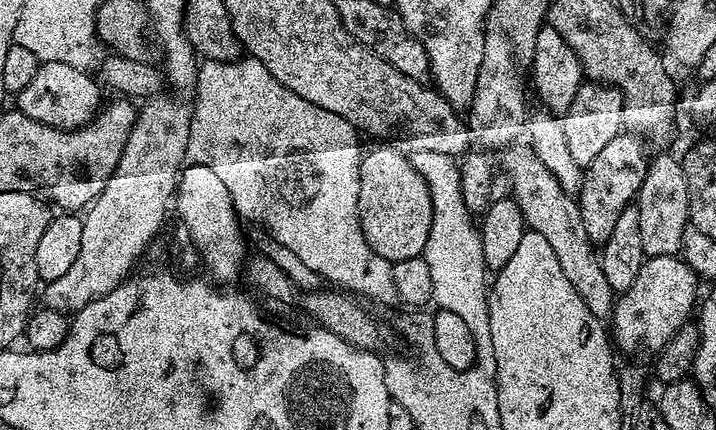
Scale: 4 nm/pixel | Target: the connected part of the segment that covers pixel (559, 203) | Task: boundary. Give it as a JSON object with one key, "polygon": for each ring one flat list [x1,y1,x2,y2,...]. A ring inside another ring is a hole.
{"polygon":[[513,143,503,153,504,168,512,172,511,199,520,207,525,225,550,242,550,250,554,250,554,258,558,258,558,266,562,266,562,274,570,278,570,286,578,290,578,298,586,302,590,314,594,314,601,322,607,321,612,314,614,293,610,282,606,282,606,274,602,274,599,255,594,251,586,228,582,226,579,203,573,193,562,190,558,178,554,178,554,174,542,166,542,158,534,154,531,146,519,143]]}

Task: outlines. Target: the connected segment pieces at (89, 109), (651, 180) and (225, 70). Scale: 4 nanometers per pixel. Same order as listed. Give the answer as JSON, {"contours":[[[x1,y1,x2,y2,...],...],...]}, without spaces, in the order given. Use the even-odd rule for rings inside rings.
{"contours":[[[43,62,34,79,15,97,15,107,43,124,75,130,89,124,102,108,101,85,88,76,91,75,85,69,66,66,66,62]],[[652,156,646,178,636,191,634,206,638,210,638,227,642,229,645,257,674,256,682,246,682,230,690,226,688,219,688,183,684,165,672,156]],[[241,58,230,64,204,60,196,69,190,142,185,161,210,166,210,170,222,178,226,190,230,190,236,215,261,224,271,239,292,251,298,262,321,281,329,280,332,283,329,285,339,286,357,297,369,296,380,304,395,305,398,297,394,290,393,261,370,250,358,218,360,140,361,133,346,122,346,118,338,118,338,114,330,114,330,110,322,110,322,106,298,98,298,94,286,90,262,62,251,58]]]}

